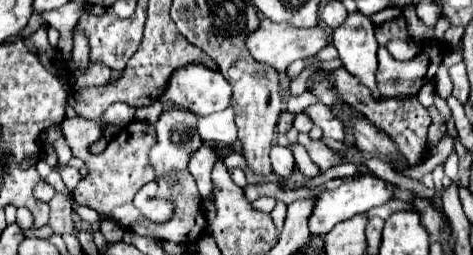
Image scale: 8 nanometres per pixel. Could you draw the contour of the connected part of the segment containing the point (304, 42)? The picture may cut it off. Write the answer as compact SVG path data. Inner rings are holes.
M263 18L259 22L259 26L245 38L245 46L251 52L251 56L257 62L267 64L279 72L283 72L291 62L295 62L299 58L307 58L307 56L317 54L325 44L327 44L327 34L319 26L313 30L297 30L289 24L273 24L267 18Z

